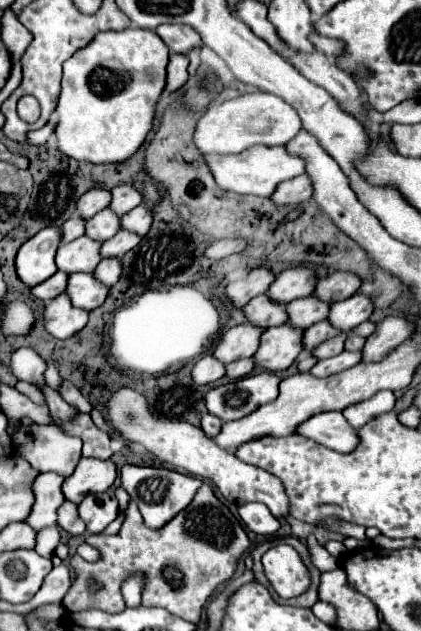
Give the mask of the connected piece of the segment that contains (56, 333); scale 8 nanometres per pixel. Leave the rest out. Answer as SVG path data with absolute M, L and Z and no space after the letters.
M62 293L60 297L54 297L46 305L42 317L44 317L44 329L54 339L68 339L86 325L88 311L72 307L68 303L68 297L64 297L64 293Z

